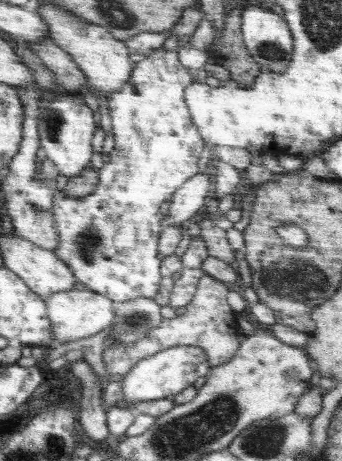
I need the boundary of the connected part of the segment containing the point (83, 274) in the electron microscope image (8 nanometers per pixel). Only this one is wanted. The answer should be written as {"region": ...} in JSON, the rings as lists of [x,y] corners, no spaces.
{"region":[[[158,48],[136,63],[133,76],[125,88],[108,98],[112,120],[112,134],[116,146],[110,161],[99,169],[99,180],[94,193],[86,197],[72,197],[63,191],[53,194],[50,214],[55,220],[58,245],[52,249],[72,270],[77,280],[89,290],[98,292],[113,302],[153,298],[160,285],[158,237],[162,233],[160,205],[172,199],[186,181],[198,173],[198,160],[204,149],[204,137],[193,123],[192,113],[185,103],[185,91],[196,82],[195,74],[181,63],[180,53]]]}

